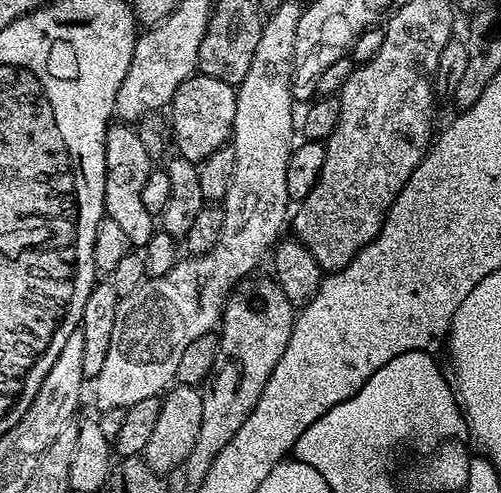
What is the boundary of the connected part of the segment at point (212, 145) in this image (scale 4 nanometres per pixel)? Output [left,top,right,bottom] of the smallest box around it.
[170,74,236,162]

